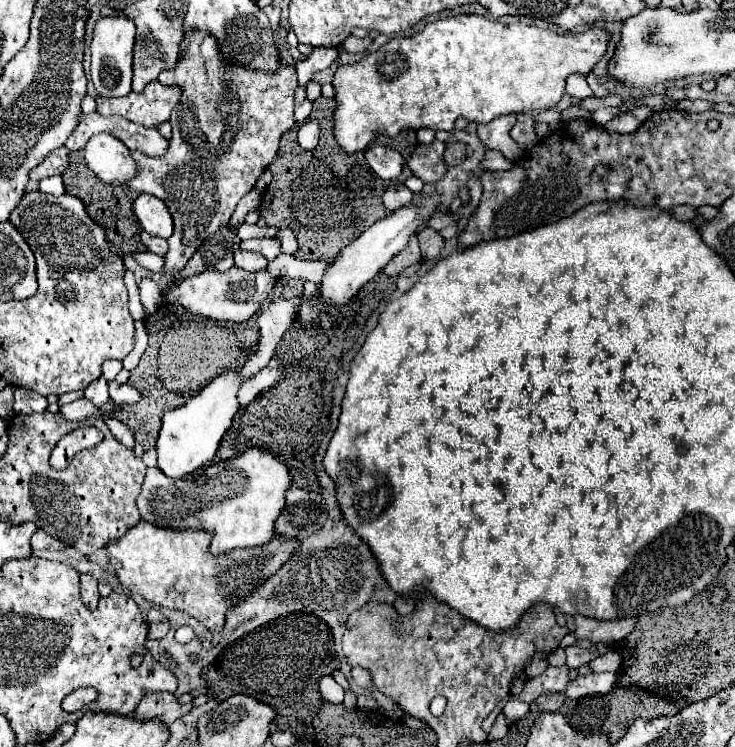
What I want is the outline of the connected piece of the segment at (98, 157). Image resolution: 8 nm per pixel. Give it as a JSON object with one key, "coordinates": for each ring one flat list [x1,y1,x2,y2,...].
{"coordinates":[[110,134,92,136,84,148,84,154,92,172,96,172,96,176,110,186,126,184,136,176,138,166,132,160,130,150]]}

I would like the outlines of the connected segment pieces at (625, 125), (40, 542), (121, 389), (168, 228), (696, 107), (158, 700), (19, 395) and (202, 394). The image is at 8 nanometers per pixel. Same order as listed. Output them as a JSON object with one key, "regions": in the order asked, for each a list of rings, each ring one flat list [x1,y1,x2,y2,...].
{"regions":[[[622,114,622,116,616,116,614,120,610,120,604,128,606,128,606,130,612,130,612,132,632,132,632,130,636,130,640,124,642,124,642,122,640,122,636,116,632,116,632,114]],[[36,530,32,536,32,550,38,552,38,550,46,550,46,548,64,550,64,548,68,548,68,544,62,544,62,540,54,540,54,536,50,536,42,530]],[[110,382,110,398,116,404,136,404,140,400,140,394,134,386,130,384,118,384,118,382]],[[140,194,134,202,134,214,138,216,142,228,146,232,150,232,152,236,160,236,160,238,172,236,172,232,174,232,172,216,170,216,166,204,162,200,158,200,156,196]],[[682,100,674,110,682,110,682,112,690,112,690,114,700,114,712,108,712,102,706,100]],[[146,692,146,696,142,698,142,702,134,712,134,718,138,720,160,718,164,724,172,724,190,710,192,710,192,702,180,704,176,696,170,692]],[[14,386,14,412,16,414,34,414,44,412,48,406,48,400,44,396,38,396,36,392,28,388]],[[236,370,224,372,222,376,214,378,206,388,202,388,194,398,190,398,184,406,178,406,162,416,156,452,158,452,158,468,166,476,184,478,214,458,222,436,230,428,232,418,240,408,236,400,240,384,242,380]]]}

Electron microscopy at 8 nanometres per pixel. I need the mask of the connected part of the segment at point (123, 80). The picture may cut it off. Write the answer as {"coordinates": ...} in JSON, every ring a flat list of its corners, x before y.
{"coordinates":[[112,14,112,16,102,16,94,24,94,34,90,42,92,50,92,82,98,94,102,96,126,96,132,88,132,48,134,48,134,36,136,28,134,22,124,14]]}

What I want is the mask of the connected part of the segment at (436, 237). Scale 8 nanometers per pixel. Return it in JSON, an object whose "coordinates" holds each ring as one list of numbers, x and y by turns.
{"coordinates":[[424,228,424,230,420,232,418,240,420,240,420,250,422,250,422,256,424,256,426,260,436,258,436,256,440,254,442,246,444,246,444,238,442,238,436,230,432,230,432,228]]}

